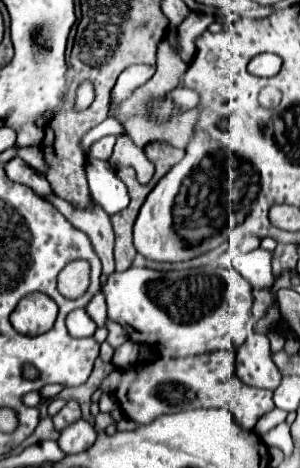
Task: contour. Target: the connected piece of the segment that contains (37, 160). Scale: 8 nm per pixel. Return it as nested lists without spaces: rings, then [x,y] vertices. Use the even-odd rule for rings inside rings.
[[[20,148],[18,156],[28,162],[28,166],[32,166],[38,172],[44,172],[44,160],[42,160],[42,150],[40,148]]]

